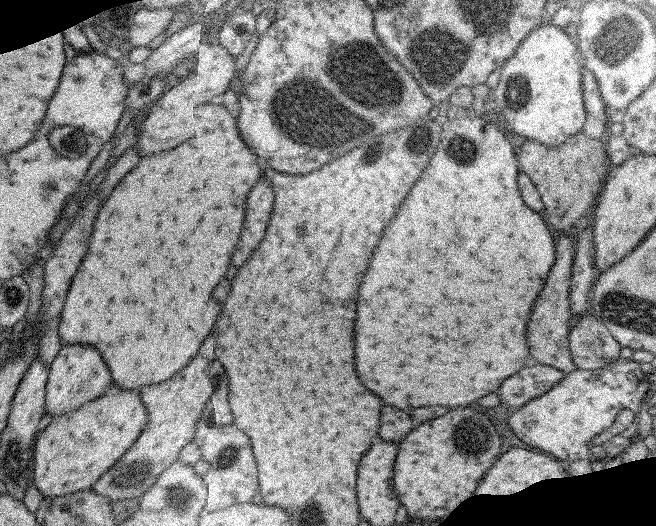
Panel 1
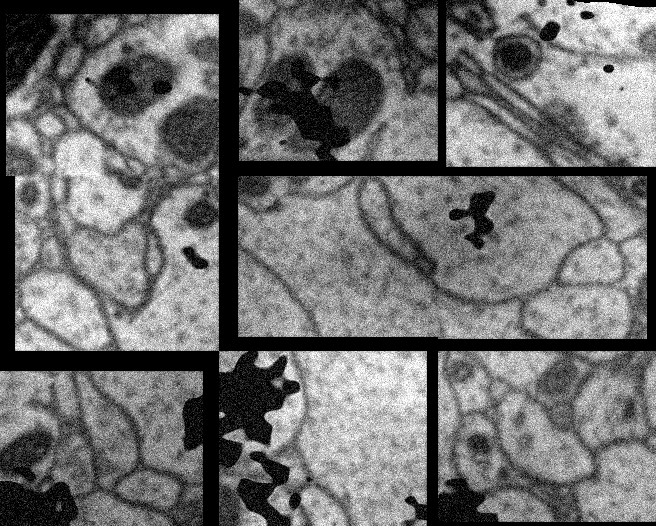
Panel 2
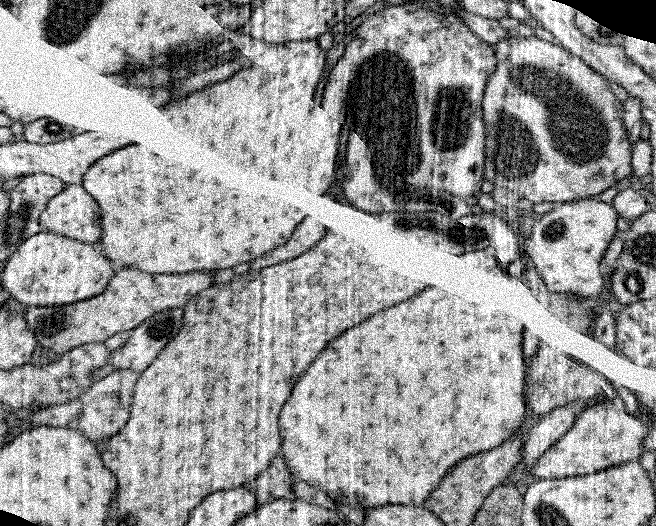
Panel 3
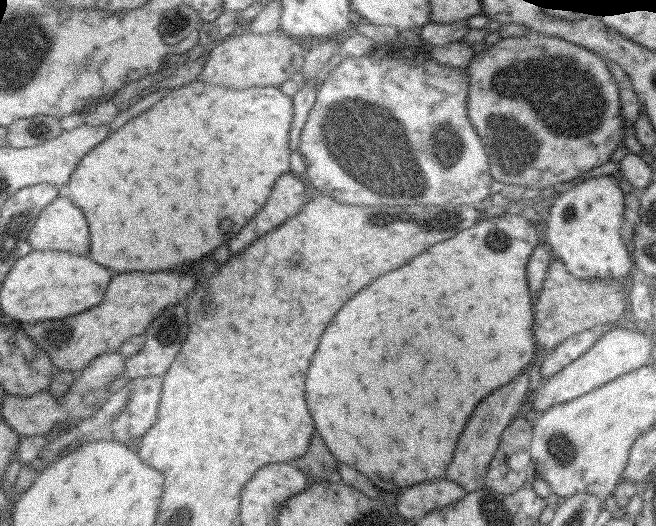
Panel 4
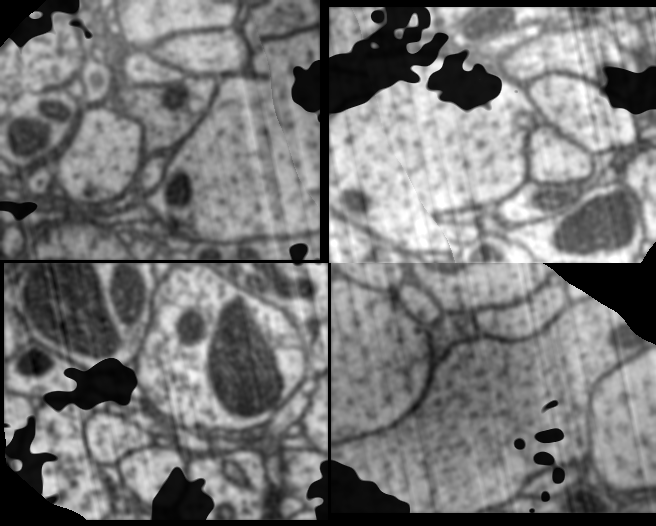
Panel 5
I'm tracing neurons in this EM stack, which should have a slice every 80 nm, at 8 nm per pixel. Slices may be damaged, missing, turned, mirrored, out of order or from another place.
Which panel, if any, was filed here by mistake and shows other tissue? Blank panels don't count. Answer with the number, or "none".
none

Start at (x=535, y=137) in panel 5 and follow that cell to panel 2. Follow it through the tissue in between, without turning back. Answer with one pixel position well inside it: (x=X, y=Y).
(x=597, y=263)

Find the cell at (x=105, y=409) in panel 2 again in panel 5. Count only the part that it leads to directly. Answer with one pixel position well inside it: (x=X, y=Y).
(x=288, y=11)

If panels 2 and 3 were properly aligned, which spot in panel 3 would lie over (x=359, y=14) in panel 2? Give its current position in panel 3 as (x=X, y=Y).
(x=403, y=9)

